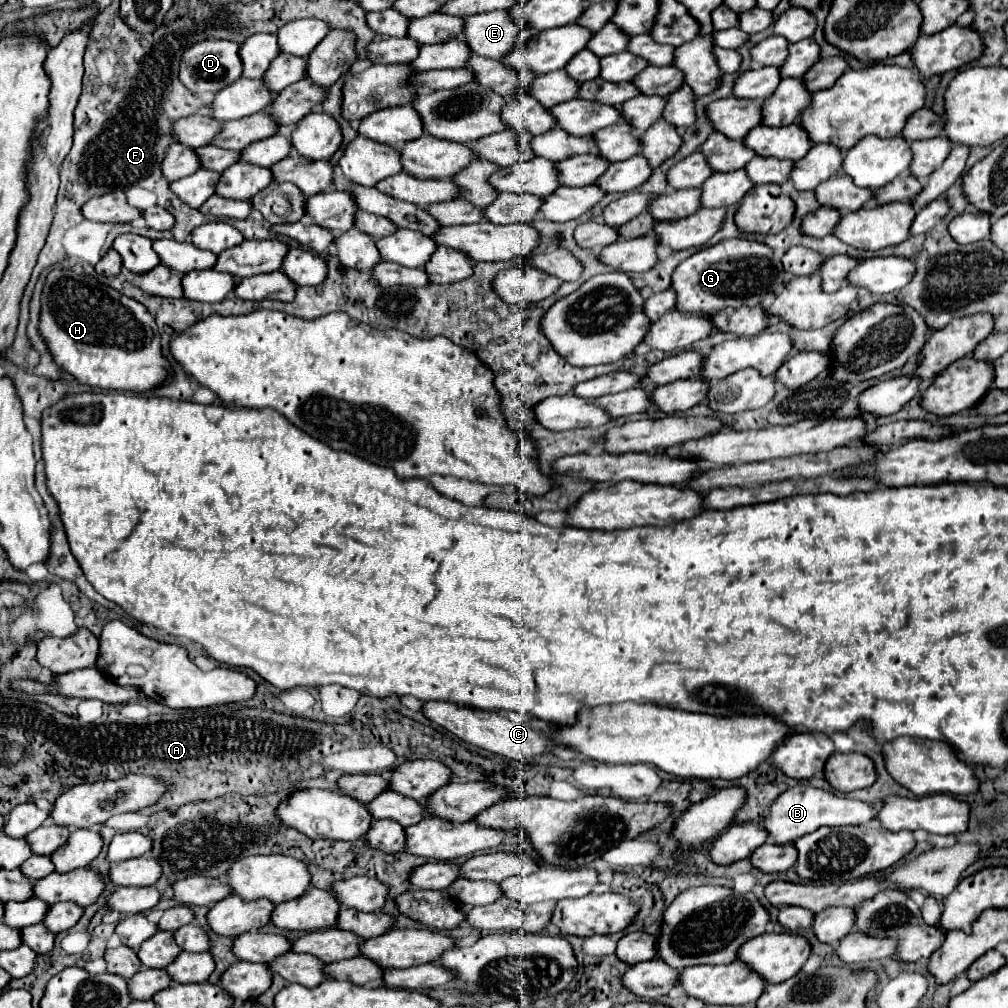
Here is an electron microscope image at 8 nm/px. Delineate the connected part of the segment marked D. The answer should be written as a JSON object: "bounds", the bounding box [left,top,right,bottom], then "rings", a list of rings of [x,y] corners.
{"bounds":[180,41,242,93],"rings":[[[198,41],[194,43],[190,49],[186,49],[186,53],[180,57],[180,81],[182,85],[196,93],[196,91],[204,91],[204,93],[216,93],[220,91],[224,85],[234,83],[238,77],[242,75],[242,61],[238,57],[238,43],[232,41]]]}

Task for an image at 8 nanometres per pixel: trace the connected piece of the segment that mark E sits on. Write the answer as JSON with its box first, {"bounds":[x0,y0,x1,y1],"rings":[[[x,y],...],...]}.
{"bounds":[464,11,528,59],"rings":[[[490,11],[464,19],[464,41],[474,55],[500,59],[528,31],[520,29],[506,11]]]}

